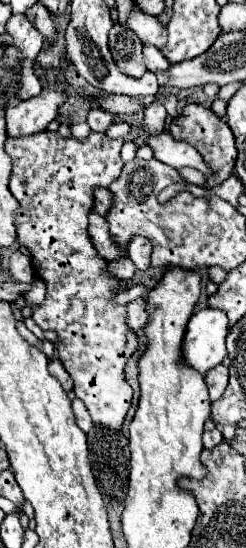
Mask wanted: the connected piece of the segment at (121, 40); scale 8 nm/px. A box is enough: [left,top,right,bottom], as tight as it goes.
[108,22,146,78]

